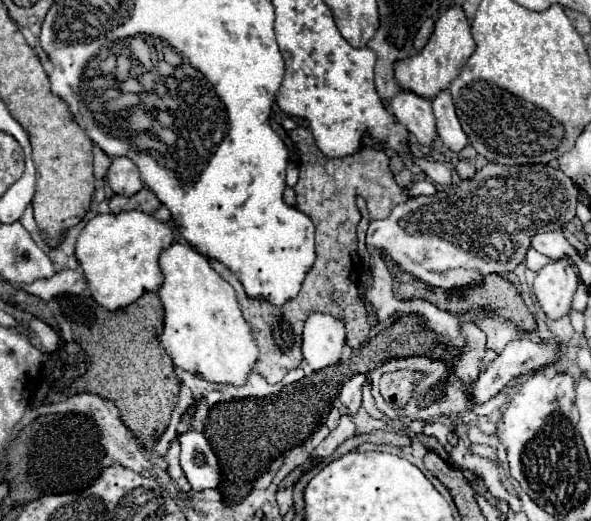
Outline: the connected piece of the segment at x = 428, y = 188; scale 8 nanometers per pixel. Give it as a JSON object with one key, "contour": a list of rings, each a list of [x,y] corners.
{"contour":[[[420,179],[420,181],[414,181],[414,183],[406,185],[404,191],[408,193],[408,197],[420,197],[420,195],[434,195],[436,187],[434,187],[434,183],[430,183],[426,179]]]}

